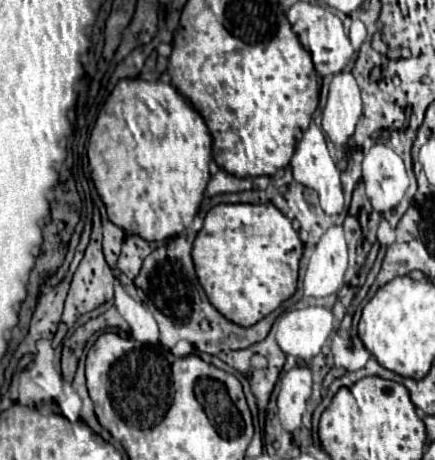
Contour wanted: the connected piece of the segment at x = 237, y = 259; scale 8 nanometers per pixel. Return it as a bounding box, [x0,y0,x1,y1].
[192,203,302,327]

